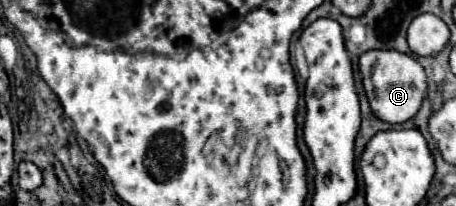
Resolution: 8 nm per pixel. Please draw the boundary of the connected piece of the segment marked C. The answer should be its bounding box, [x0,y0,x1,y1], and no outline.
[359,51,427,123]

